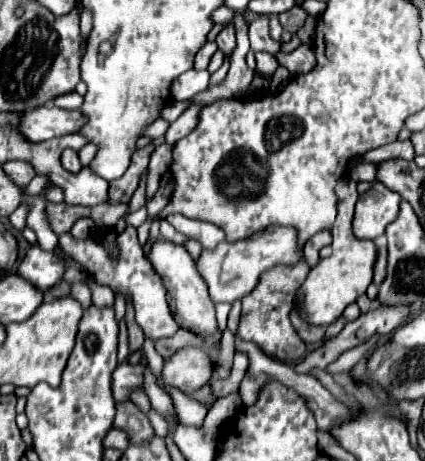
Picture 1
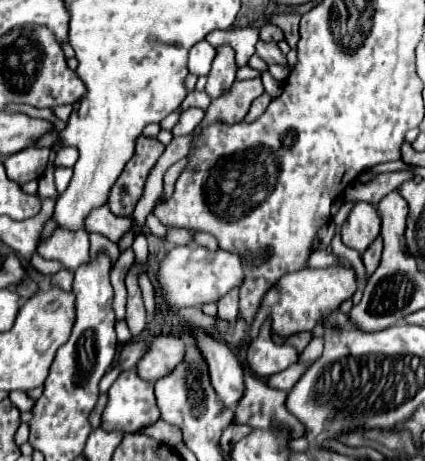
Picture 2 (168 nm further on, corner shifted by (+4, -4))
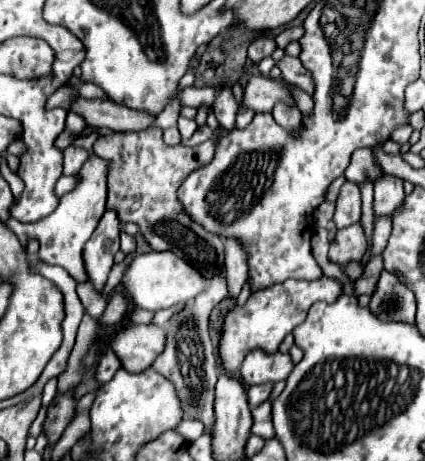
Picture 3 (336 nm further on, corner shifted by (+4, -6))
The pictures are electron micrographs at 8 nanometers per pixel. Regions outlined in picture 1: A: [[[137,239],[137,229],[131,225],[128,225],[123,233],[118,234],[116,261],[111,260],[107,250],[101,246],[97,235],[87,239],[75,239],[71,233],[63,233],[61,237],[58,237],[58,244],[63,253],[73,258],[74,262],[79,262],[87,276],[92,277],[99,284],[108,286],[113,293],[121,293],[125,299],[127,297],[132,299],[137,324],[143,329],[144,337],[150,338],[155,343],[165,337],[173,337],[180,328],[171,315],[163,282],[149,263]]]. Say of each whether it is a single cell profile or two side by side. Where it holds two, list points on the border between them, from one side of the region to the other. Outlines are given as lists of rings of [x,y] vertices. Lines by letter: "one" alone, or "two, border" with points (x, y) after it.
A: one

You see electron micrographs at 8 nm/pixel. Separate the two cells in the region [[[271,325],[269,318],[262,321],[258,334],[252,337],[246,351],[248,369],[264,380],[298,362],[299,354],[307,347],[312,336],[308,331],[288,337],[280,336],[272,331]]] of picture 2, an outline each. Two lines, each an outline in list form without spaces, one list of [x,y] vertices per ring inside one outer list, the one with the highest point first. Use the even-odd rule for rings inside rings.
[[[269,318],[262,321],[258,334],[252,337],[246,351],[248,369],[264,380],[298,362],[300,354],[290,344],[276,344],[272,340],[271,325],[272,321]]]
[[[304,331],[297,334],[289,335],[288,337],[280,336],[278,333],[272,333],[272,340],[276,342],[276,344],[290,344],[294,346],[299,353],[302,353],[307,344],[309,344],[311,340],[312,334],[308,331]]]

